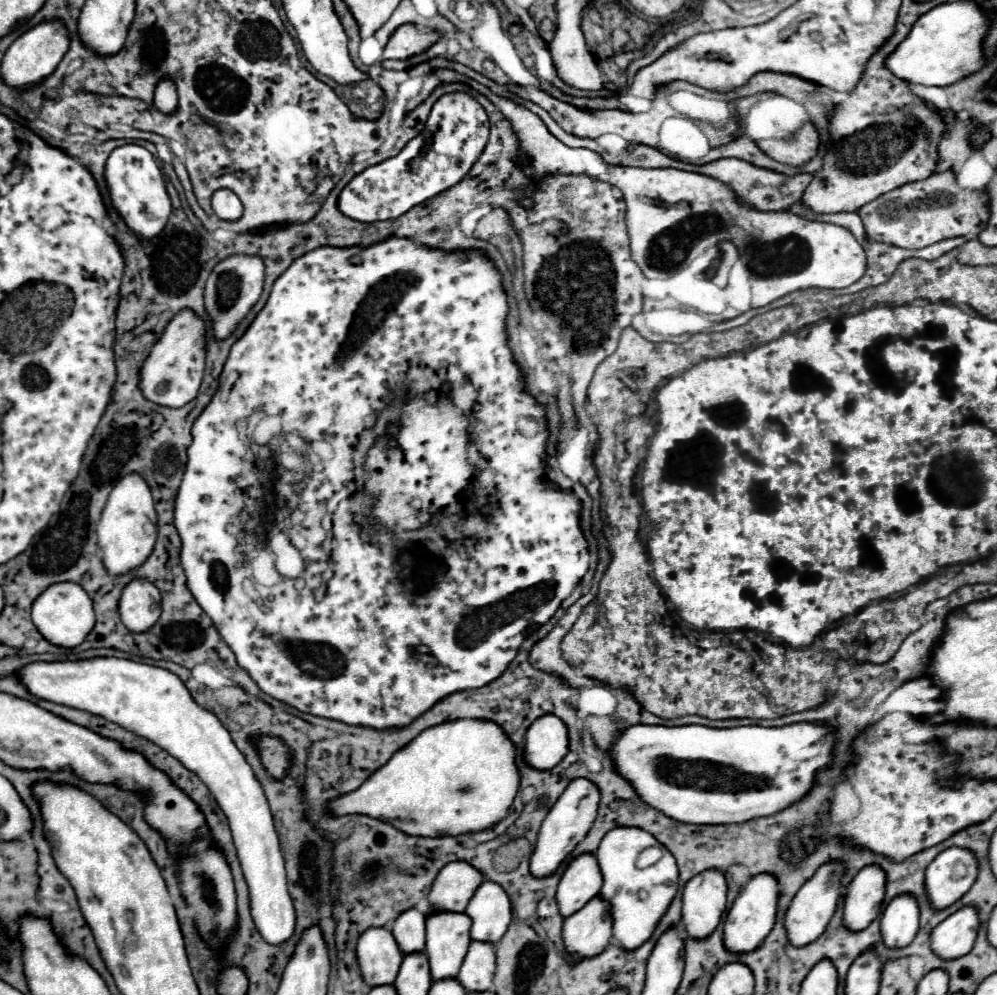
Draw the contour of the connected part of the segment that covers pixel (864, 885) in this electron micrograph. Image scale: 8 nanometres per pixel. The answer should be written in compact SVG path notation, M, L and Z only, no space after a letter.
M878 866L862 868L844 894L842 924L846 930L860 932L878 918L884 900L886 874Z

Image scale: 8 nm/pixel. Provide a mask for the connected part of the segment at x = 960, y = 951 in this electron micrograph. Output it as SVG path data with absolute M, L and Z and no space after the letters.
M972 906L958 910L938 924L930 934L930 948L942 960L956 960L968 954L974 946L980 920Z

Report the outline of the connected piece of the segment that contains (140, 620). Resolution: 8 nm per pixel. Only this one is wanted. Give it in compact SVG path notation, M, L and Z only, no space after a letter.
M132 580L120 598L120 618L134 634L148 632L160 618L160 592L148 580Z

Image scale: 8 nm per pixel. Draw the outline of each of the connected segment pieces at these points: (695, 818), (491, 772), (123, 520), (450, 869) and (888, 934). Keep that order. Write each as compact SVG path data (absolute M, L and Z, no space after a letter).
M798 722L782 728L762 728L762 726L738 726L738 728L710 728L710 726L650 726L650 724L636 724L630 726L628 730L620 732L618 738L610 746L610 758L614 762L616 772L632 784L636 790L638 798L646 802L648 806L660 810L662 814L678 820L678 822L688 822L688 824L738 824L746 822L758 816L770 816L786 806L798 802L802 796L806 796L812 788L812 776L816 770L824 768L832 760L832 746L834 746L834 730L830 726L820 726L820 724L808 724L808 722Z
M454 720L420 732L404 750L398 750L386 766L376 770L360 788L326 802L334 816L366 814L390 822L410 836L458 836L480 832L506 818L518 792L520 774L514 764L516 750L500 726L488 720Z
M128 474L114 486L106 502L106 508L102 512L102 518L96 526L96 534L98 534L100 552L102 552L102 562L108 574L112 576L126 574L148 560L148 556L154 550L158 528L156 528L154 500L142 476Z
M458 860L446 864L436 876L436 882L432 884L426 914L464 912L468 900L482 882L482 874L468 862Z
M912 894L896 896L882 912L880 918L880 934L882 942L888 948L904 948L908 946L918 932L918 902Z

